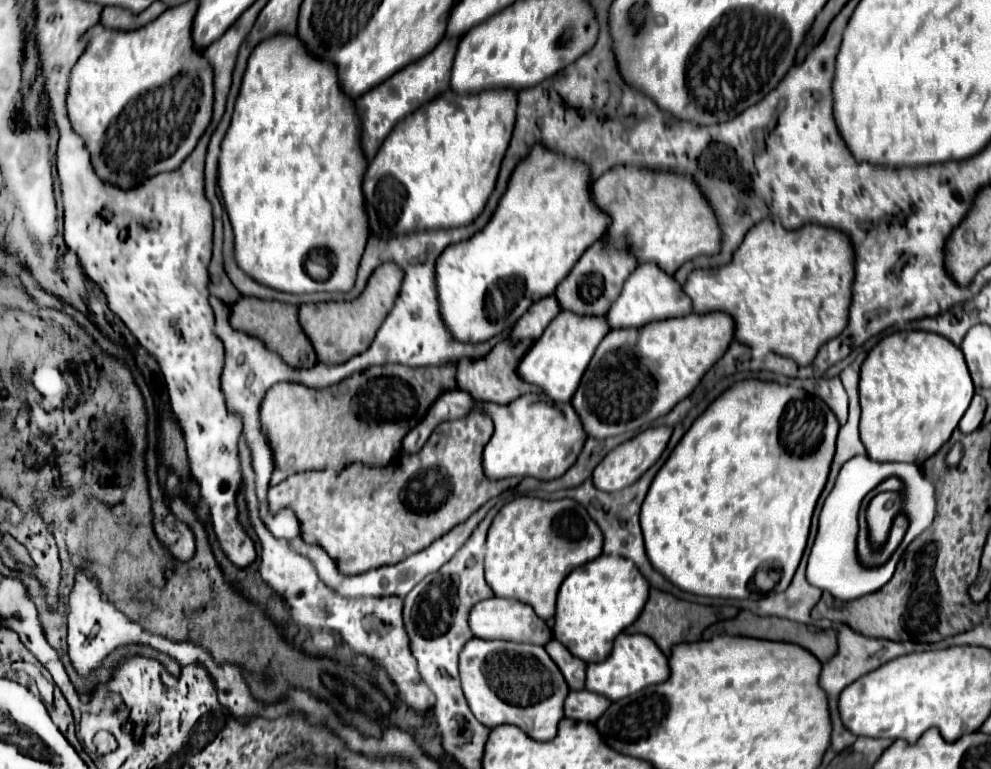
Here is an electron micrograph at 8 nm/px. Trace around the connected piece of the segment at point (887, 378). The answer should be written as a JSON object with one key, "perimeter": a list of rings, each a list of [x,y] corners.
{"perimeter":[[[900,330],[882,338],[860,372],[860,440],[876,462],[920,464],[948,442],[974,396],[974,384],[958,346],[940,334]]]}

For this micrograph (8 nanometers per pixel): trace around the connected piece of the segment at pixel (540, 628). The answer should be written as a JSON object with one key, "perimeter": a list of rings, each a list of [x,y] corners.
{"perimeter":[[[492,596],[488,600],[478,602],[470,610],[470,628],[474,636],[484,640],[510,640],[510,642],[526,642],[526,644],[540,644],[540,646],[546,646],[552,640],[552,630],[542,618],[538,618],[532,606],[518,602],[514,598]]]}

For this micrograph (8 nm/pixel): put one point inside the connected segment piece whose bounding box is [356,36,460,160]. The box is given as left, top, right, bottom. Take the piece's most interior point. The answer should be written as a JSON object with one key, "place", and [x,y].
{"place":[419,82]}

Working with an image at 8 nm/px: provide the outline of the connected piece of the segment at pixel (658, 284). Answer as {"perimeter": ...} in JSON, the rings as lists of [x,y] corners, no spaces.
{"perimeter":[[[646,262],[638,266],[630,274],[630,278],[624,282],[622,294],[612,304],[610,312],[606,314],[610,328],[628,328],[628,326],[644,326],[652,320],[664,320],[664,318],[678,318],[692,312],[692,300],[686,296],[682,286],[676,282],[674,276],[666,274],[656,262]]]}

